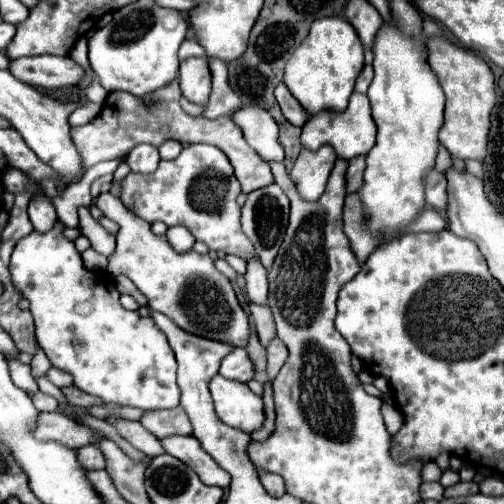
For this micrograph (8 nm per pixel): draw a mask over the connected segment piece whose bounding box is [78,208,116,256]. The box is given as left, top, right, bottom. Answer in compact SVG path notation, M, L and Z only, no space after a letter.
M80 208L78 214L80 214L80 230L92 242L92 248L102 256L110 256L114 252L114 248L116 248L116 238L110 232L106 232L106 228L102 228L90 216L88 208Z

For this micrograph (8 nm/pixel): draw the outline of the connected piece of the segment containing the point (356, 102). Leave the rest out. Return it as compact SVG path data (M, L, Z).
M354 92L350 96L350 104L346 108L346 112L338 114L338 112L318 112L316 116L310 116L306 120L306 124L302 126L302 146L308 150L318 150L320 146L332 146L336 156L342 160L352 160L356 156L366 156L374 144L376 144L376 124L370 116L370 102L366 94Z

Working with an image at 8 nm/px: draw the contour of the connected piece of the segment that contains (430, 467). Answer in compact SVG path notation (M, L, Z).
M428 462L422 468L422 482L438 482L442 476L442 470L436 466L436 462Z

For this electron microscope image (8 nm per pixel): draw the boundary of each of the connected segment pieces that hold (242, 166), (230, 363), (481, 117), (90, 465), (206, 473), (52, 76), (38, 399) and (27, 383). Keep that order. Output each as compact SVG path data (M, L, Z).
M178 82L168 84L144 98L132 96L128 92L112 92L108 94L102 112L92 122L72 128L72 142L80 152L84 168L90 168L102 160L126 156L136 144L146 142L152 146L160 146L164 140L178 140L188 144L192 142L216 144L232 162L234 174L240 180L244 194L250 194L252 190L264 188L274 182L270 166L248 146L242 130L232 120L228 120L226 116L220 116L216 120L208 120L204 116L194 118L182 110Z
M234 348L220 364L220 374L230 380L250 382L254 378L254 364L244 348Z
M428 38L428 64L436 72L440 86L446 94L444 126L440 130L440 142L452 158L460 160L484 160L488 154L490 114L496 106L494 74L490 66L470 50L462 50L444 38Z
M98 446L80 448L78 458L88 470L102 470L106 466L106 458L104 458L104 454L102 454L102 450Z
M166 436L160 440L164 450L188 464L206 486L226 488L230 484L228 472L224 472L202 448L194 436Z
M30 56L10 60L8 70L24 84L40 88L74 86L84 70L70 56Z
M36 392L32 396L34 400L34 406L40 410L40 412L56 412L58 410L58 402L52 398L52 396L46 396L42 392Z
M8 360L8 364L10 364L12 382L14 382L18 388L26 390L28 394L34 394L34 392L38 390L38 384L34 382L34 378L32 378L32 374L30 374L30 366L20 364L18 360Z

